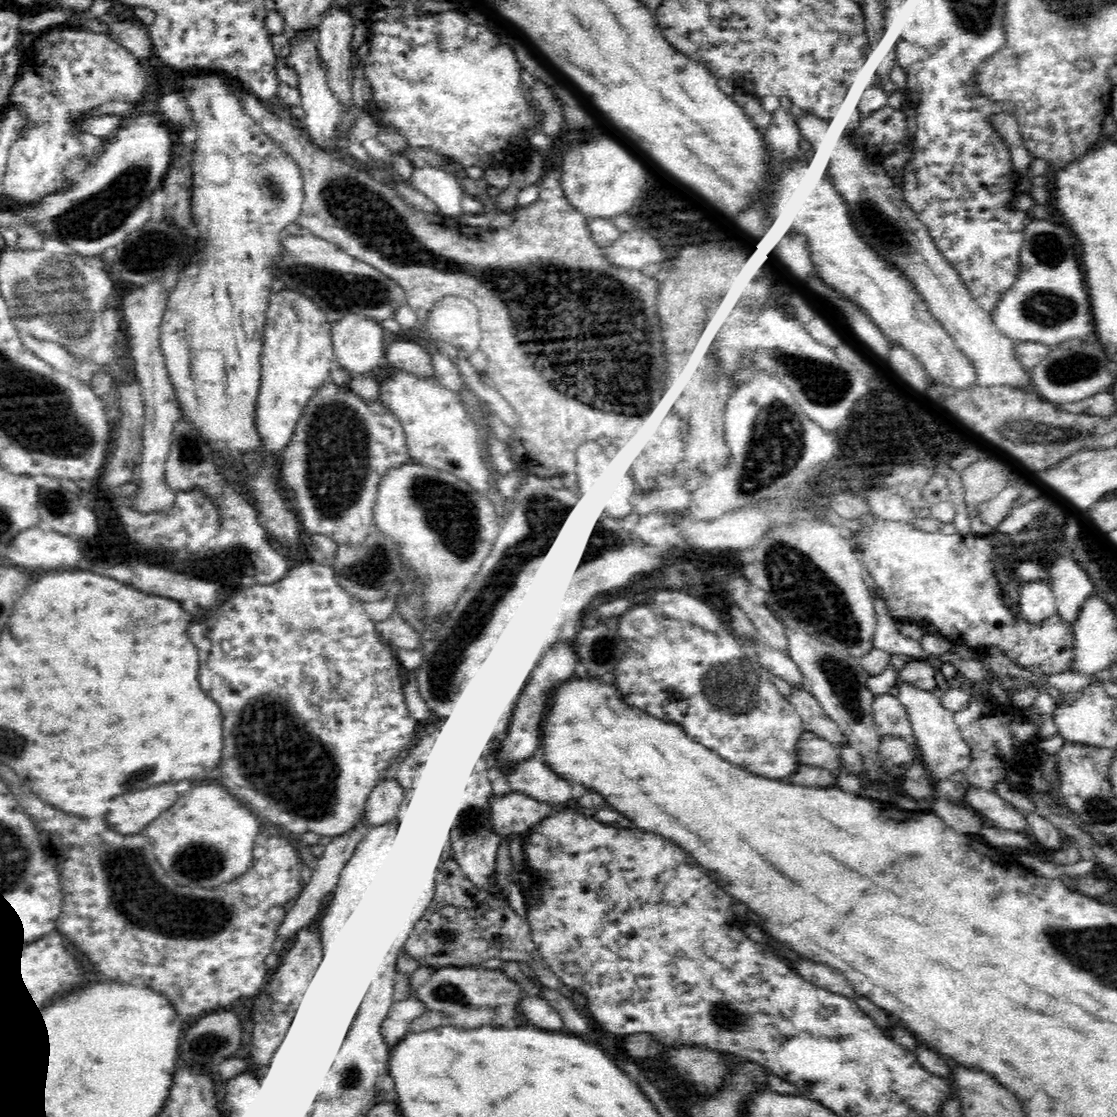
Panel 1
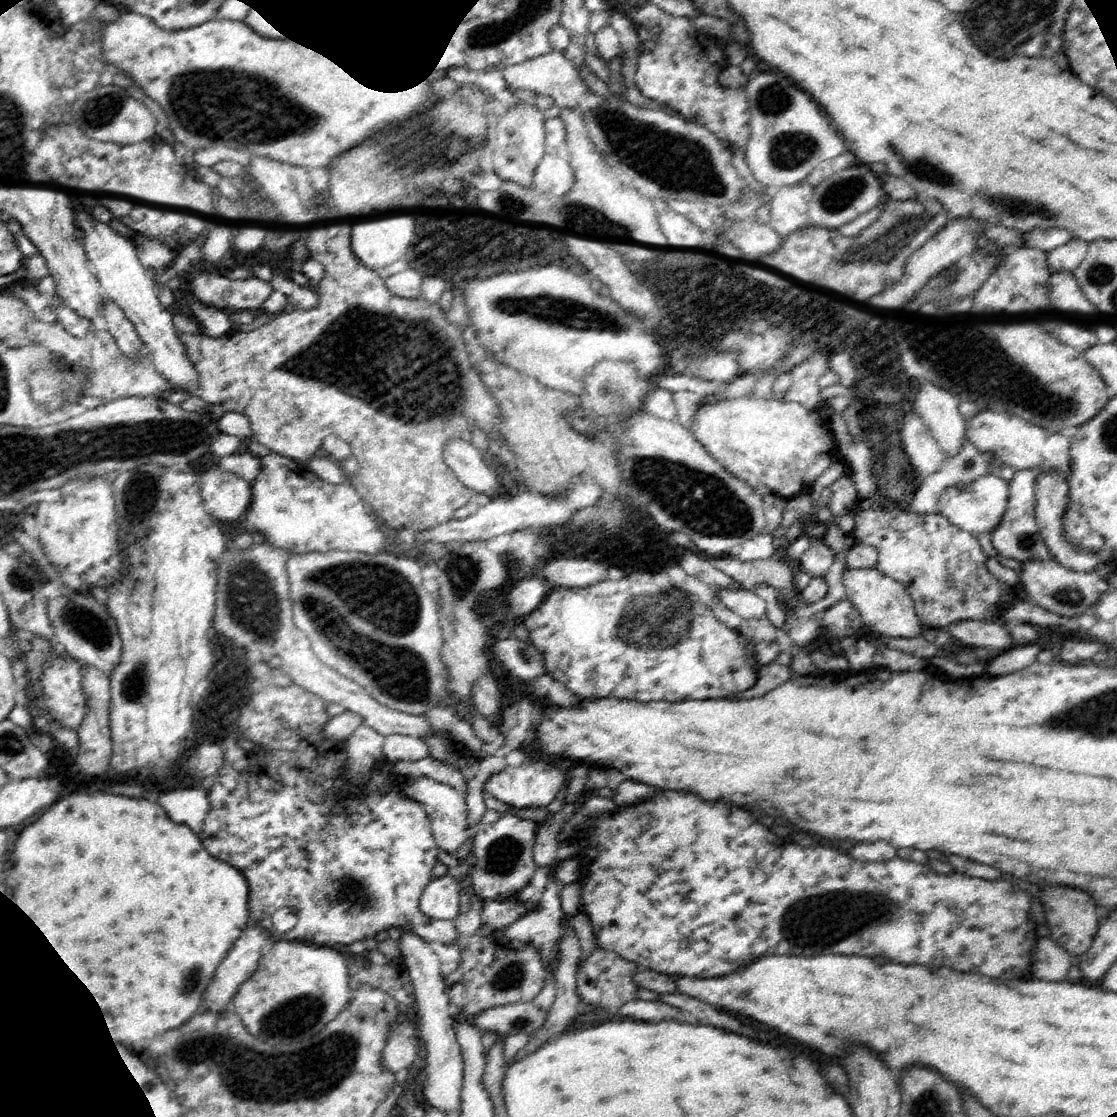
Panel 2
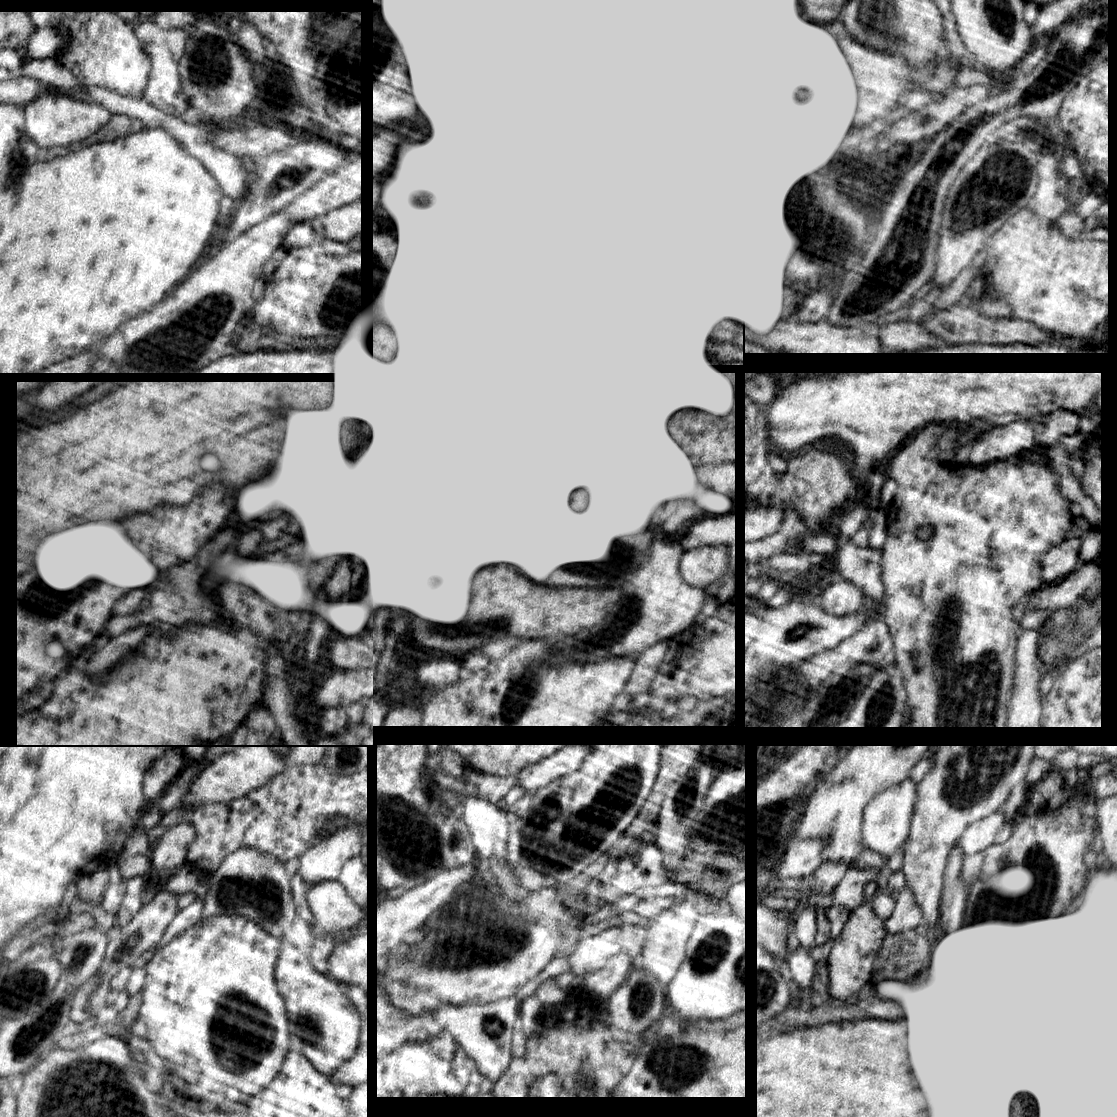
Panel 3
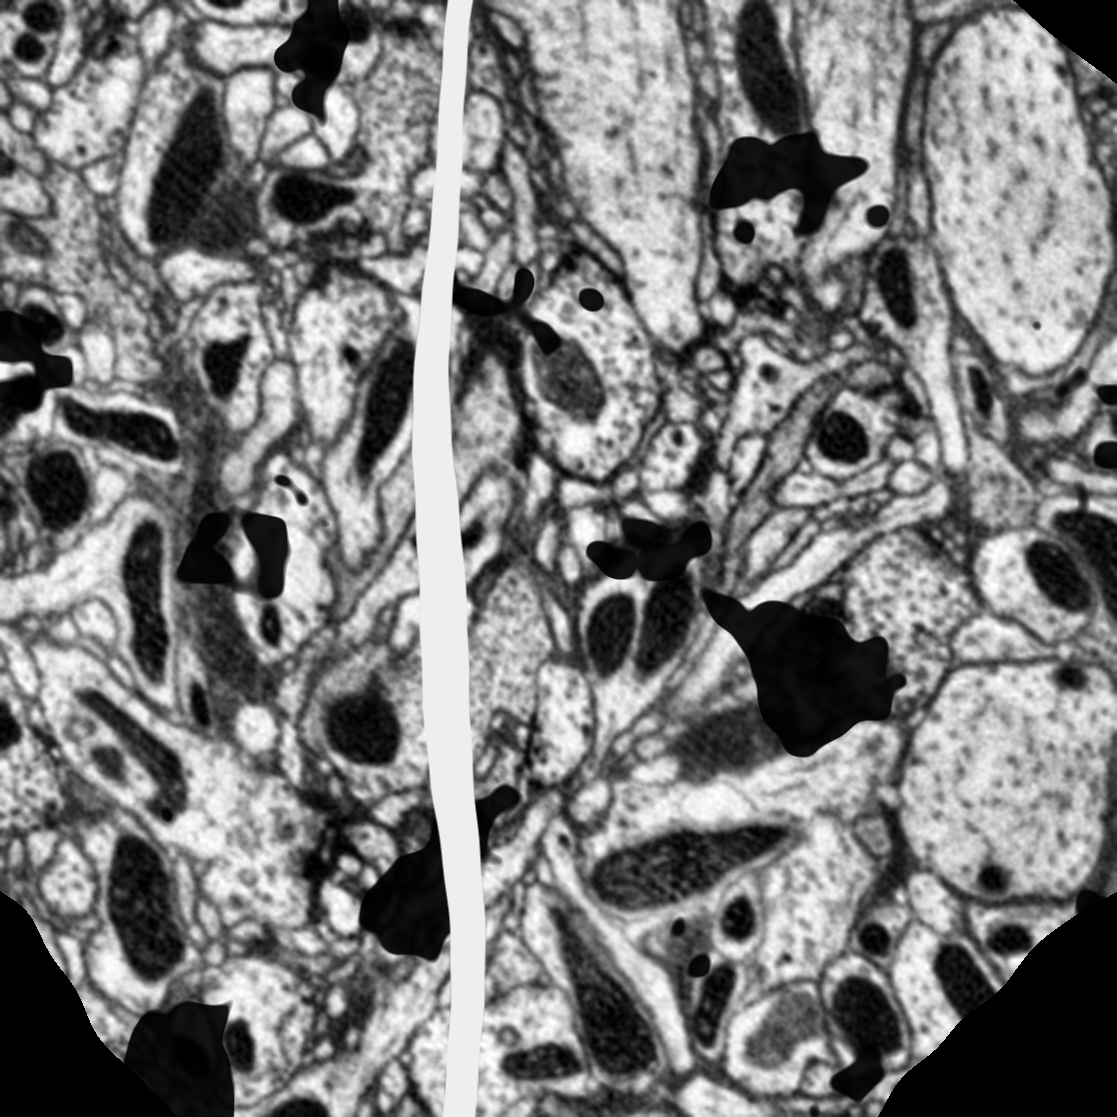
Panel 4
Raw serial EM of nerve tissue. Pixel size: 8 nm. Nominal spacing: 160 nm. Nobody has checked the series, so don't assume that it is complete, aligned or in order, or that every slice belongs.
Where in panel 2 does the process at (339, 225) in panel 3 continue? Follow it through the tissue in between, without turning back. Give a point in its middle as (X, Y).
(441, 900)

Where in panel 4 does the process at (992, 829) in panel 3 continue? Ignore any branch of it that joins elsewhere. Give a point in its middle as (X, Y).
(24, 670)

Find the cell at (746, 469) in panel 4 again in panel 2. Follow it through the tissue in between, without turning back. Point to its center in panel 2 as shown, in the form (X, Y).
(536, 785)

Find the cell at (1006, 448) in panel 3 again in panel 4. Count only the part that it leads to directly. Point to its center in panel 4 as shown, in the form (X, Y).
(345, 912)

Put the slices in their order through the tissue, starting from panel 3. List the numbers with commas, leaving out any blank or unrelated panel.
3, 4, 2, 1

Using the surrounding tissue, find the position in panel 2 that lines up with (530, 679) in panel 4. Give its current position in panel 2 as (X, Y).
(361, 493)

